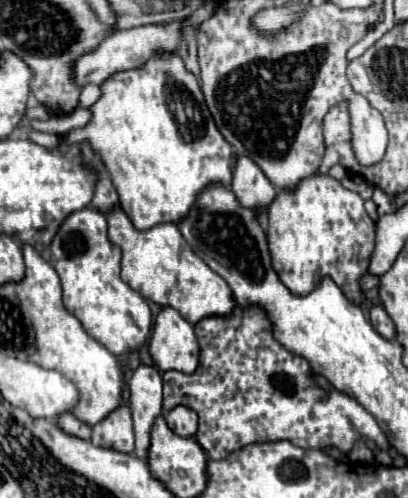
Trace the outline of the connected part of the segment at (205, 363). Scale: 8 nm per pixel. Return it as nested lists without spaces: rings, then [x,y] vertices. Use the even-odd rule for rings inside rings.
[[[259,305],[235,307],[227,317],[209,317],[195,325],[195,333],[201,347],[201,365],[193,375],[179,371],[167,371],[163,377],[173,377],[167,387],[167,399],[175,405],[187,405],[199,415],[197,441],[207,451],[211,459],[225,459],[229,453],[251,445],[267,441],[291,441],[303,449],[325,449],[337,447],[349,453],[355,441],[365,441],[369,449],[389,449],[385,433],[379,429],[371,413],[367,413],[355,399],[339,393],[325,377],[313,373],[309,363],[285,349],[273,333],[273,323]]]

